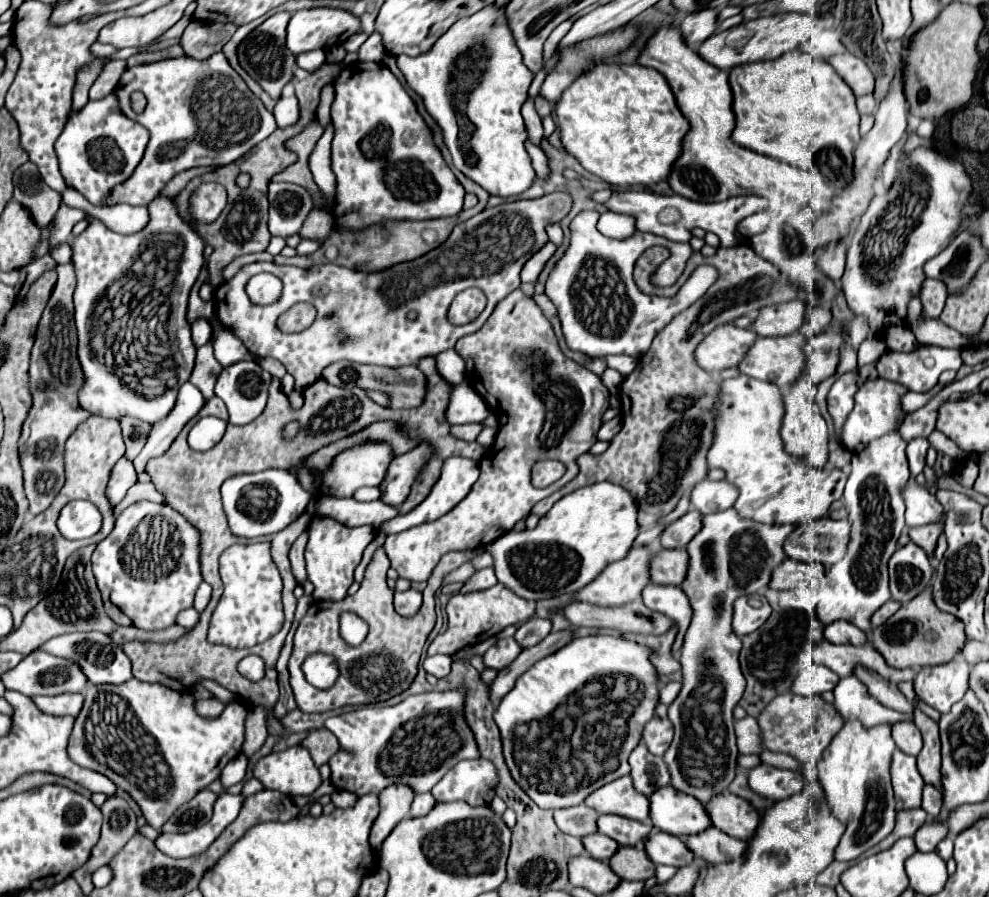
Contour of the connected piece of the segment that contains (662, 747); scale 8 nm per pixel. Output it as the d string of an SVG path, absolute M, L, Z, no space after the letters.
M655 716L651 722L647 722L643 730L643 742L651 750L651 754L663 756L673 740L673 724L669 718L659 718Z

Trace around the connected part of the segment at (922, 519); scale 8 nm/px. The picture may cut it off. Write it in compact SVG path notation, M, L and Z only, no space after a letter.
M915 478L907 482L907 490L903 492L907 504L907 526L925 526L945 520L945 510L939 506L937 498L929 494L927 488L921 488Z

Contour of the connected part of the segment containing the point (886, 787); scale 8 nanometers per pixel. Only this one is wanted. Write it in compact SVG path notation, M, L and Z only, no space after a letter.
M847 720L817 760L819 780L825 788L827 800L831 802L831 810L835 810L835 816L847 826L837 846L835 860L855 860L893 832L895 796L889 776L893 750L895 742L891 738L891 724L867 728L859 720Z

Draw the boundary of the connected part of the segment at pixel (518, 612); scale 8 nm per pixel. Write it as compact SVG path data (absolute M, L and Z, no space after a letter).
M495 584L493 588L487 588L487 590L481 590L481 592L453 594L451 600L449 600L449 606L447 606L447 614L449 614L447 632L437 636L431 642L429 656L433 656L433 654L453 656L463 646L483 642L489 636L499 634L503 628L507 628L511 624L519 624L519 622L525 622L525 620L533 618L535 616L535 602L519 598L517 594L507 590L503 584Z

